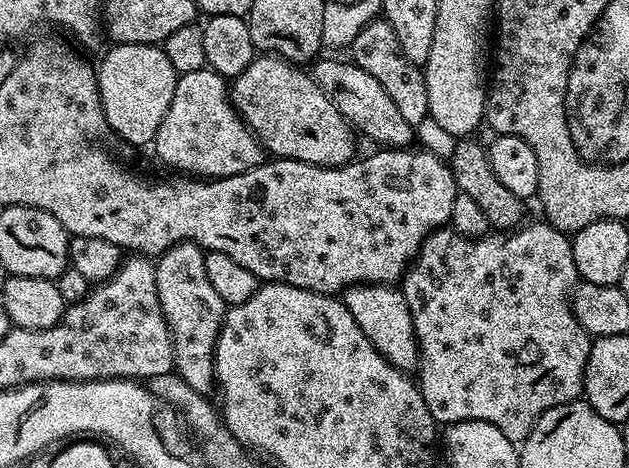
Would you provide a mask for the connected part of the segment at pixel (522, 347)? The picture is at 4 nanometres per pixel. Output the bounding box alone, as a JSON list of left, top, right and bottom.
[400,219,590,443]

